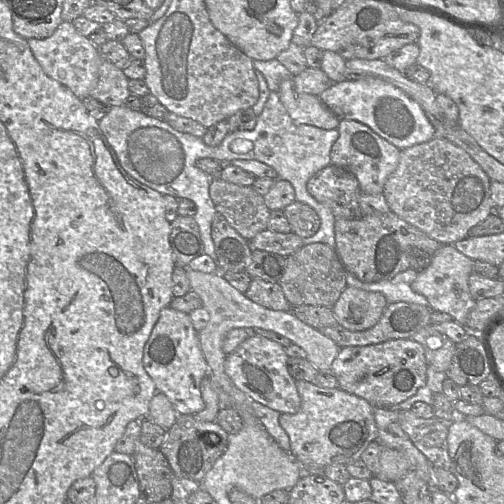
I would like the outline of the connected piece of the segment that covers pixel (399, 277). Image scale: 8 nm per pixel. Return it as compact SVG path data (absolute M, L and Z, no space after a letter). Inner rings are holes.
M407 269L398 273L390 280L383 280L375 283L366 283L362 290L381 293L388 304L395 302L416 303L428 306L427 299L411 288L412 282L416 279L418 272L413 269Z

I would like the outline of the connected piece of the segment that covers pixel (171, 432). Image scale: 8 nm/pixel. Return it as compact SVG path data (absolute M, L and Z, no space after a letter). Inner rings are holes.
M192 414L178 415L175 423L166 431L159 449L175 476L201 483L215 461L225 452L228 439L229 434L216 421L199 421Z

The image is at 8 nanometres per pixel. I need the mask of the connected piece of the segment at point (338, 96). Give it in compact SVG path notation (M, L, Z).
M365 77L333 83L318 97L340 120L365 124L400 150L435 137L435 128L421 106L401 89L380 78Z

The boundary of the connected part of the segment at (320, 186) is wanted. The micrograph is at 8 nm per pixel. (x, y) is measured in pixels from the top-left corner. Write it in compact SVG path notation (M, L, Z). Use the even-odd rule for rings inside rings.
M330 164L316 172L307 183L308 193L328 207L335 218L358 219L363 216L357 178L349 171Z

